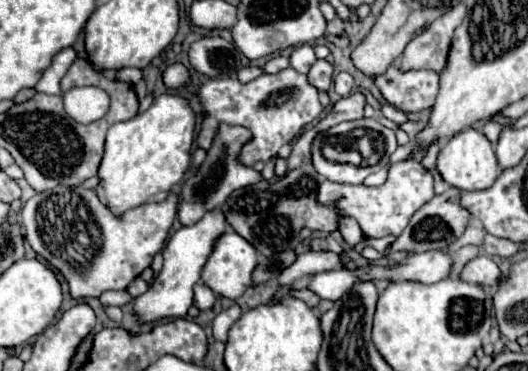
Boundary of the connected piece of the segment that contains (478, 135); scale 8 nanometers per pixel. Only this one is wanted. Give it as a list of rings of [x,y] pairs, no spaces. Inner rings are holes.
[[[465,129],[459,135],[451,137],[447,145],[439,151],[437,171],[445,183],[449,183],[451,187],[457,187],[459,191],[479,191],[479,189],[491,187],[491,183],[499,175],[499,165],[489,139],[477,129]]]

